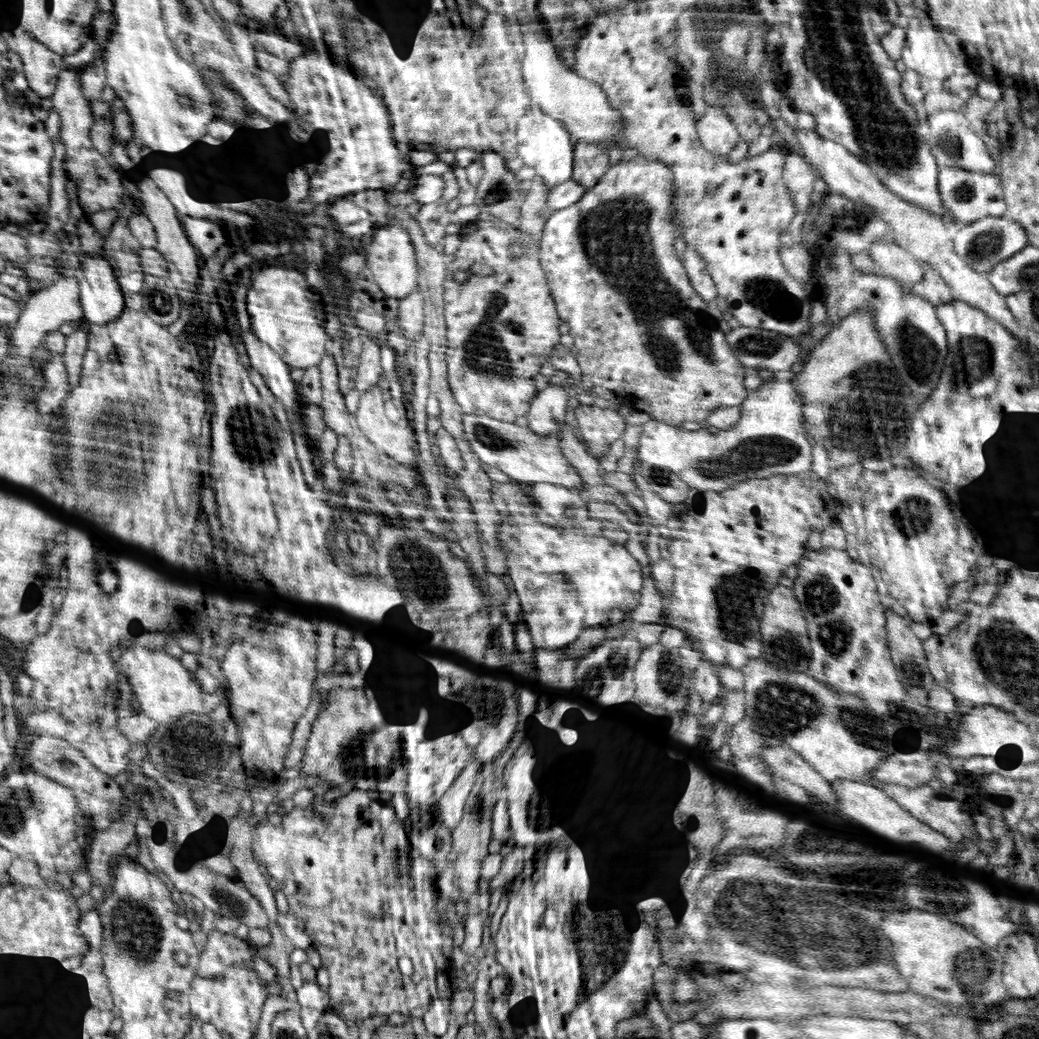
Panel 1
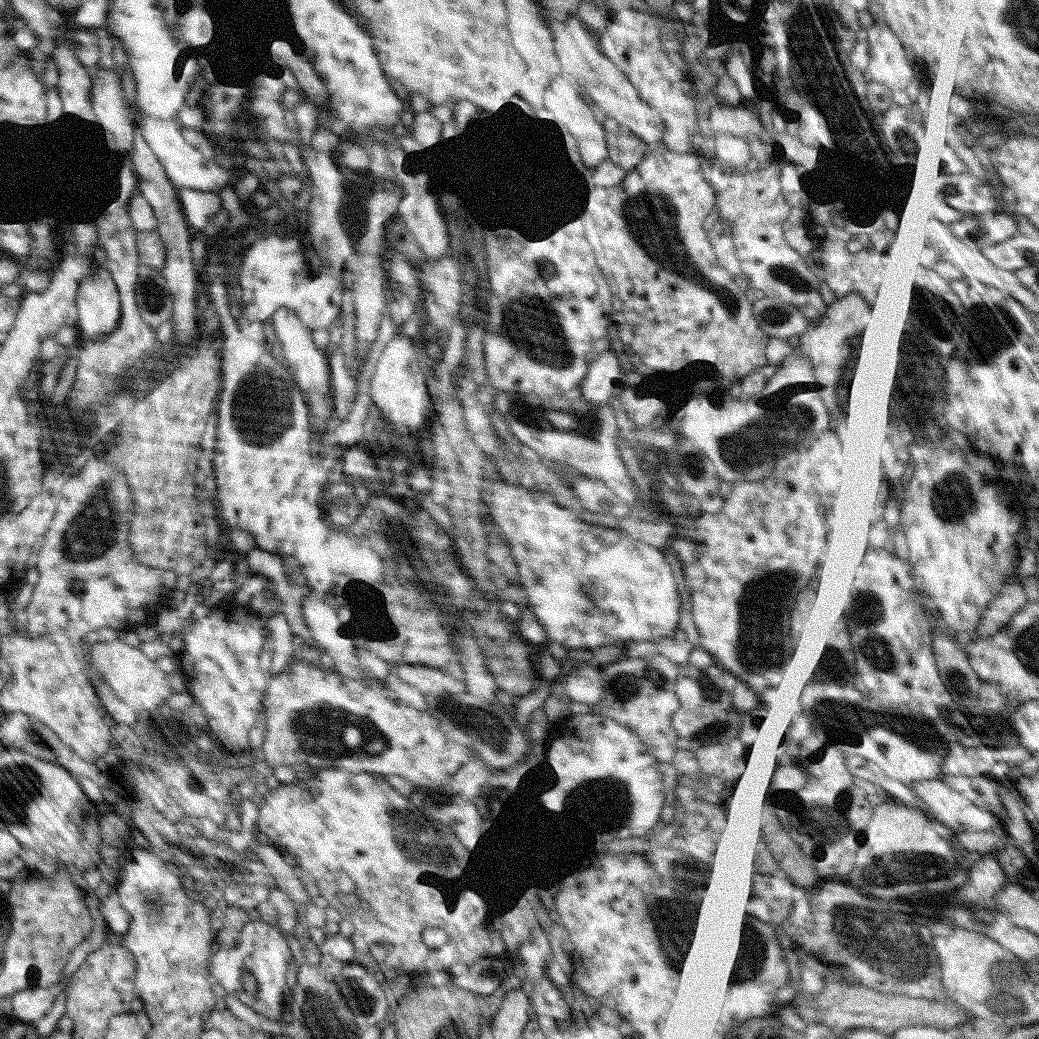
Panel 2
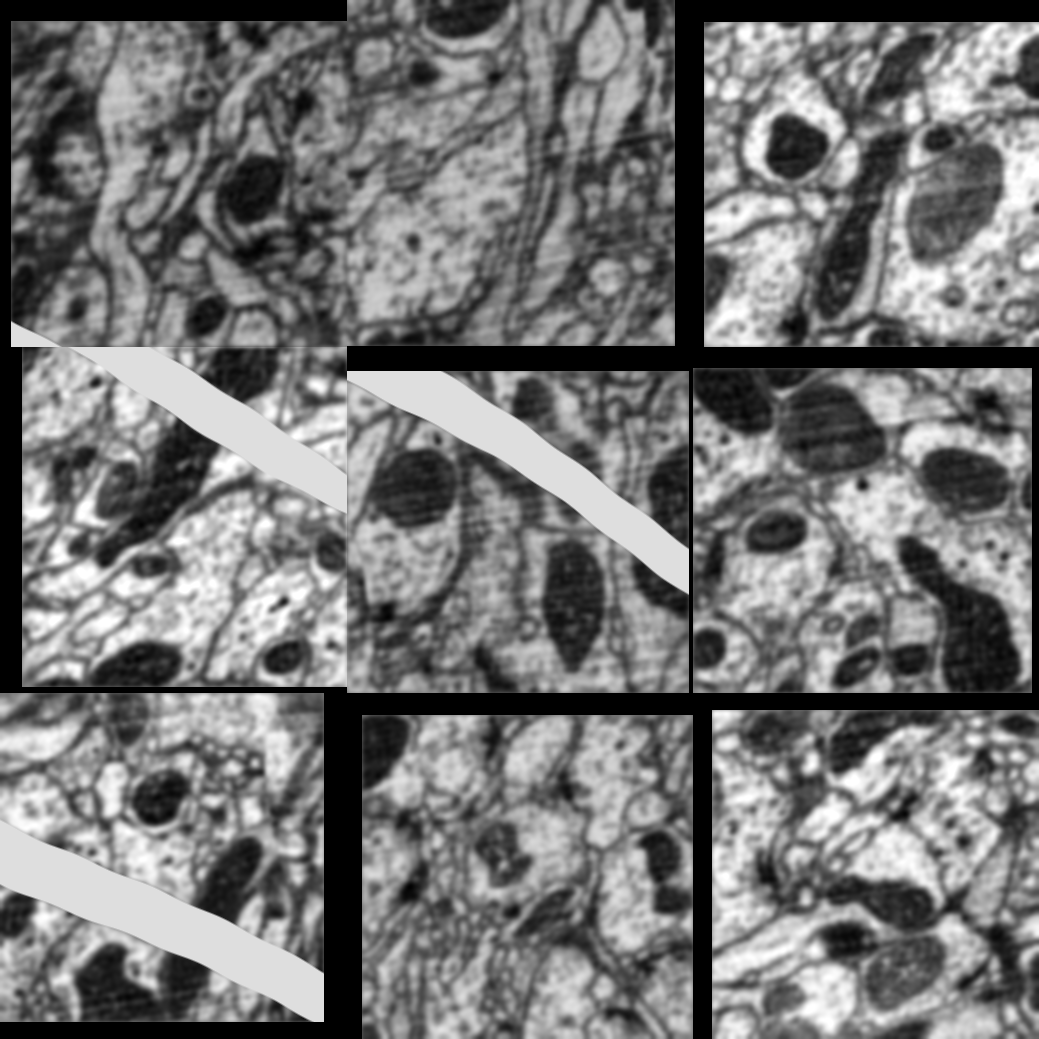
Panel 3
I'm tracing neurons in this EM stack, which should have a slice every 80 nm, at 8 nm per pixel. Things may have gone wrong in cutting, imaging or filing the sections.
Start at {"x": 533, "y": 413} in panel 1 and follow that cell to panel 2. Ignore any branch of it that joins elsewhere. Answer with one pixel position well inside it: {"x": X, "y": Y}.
{"x": 607, "y": 369}

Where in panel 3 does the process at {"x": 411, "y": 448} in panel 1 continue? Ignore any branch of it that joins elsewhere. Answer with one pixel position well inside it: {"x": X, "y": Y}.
{"x": 599, "y": 49}

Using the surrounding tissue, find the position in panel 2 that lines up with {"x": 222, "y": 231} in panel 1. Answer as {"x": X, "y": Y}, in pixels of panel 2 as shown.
{"x": 214, "y": 199}

